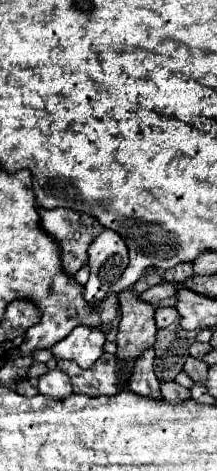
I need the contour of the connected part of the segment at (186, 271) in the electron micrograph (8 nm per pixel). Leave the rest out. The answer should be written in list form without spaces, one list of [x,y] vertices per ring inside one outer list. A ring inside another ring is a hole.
[[[182,263],[182,265],[176,265],[174,269],[168,269],[164,273],[164,281],[166,283],[178,283],[182,285],[186,279],[190,279],[194,273],[192,273],[192,263]]]

